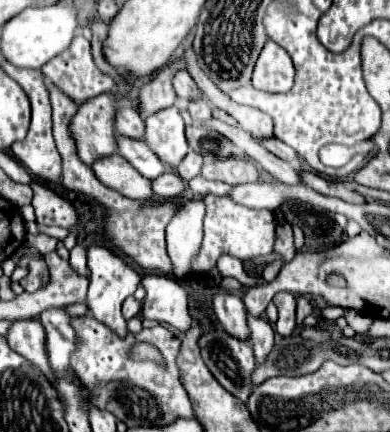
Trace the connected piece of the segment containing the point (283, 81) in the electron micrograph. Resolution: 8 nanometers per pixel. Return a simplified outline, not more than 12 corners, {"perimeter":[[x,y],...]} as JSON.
{"perimeter":[[267,40],[253,70],[253,86],[287,92],[294,76],[289,54]]}

